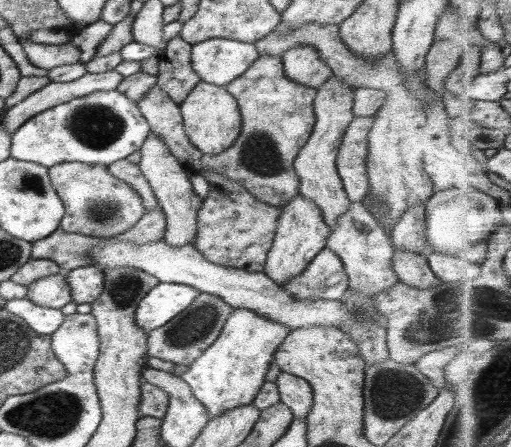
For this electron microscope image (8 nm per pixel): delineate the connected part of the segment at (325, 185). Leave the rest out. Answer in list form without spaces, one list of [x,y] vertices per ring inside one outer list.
[[[331,76],[320,88],[314,99],[316,120],[306,145],[294,159],[294,168],[299,178],[299,194],[306,200],[311,200],[320,210],[324,222],[331,227],[336,226],[338,219],[350,206],[351,200],[338,174],[336,159],[343,134],[355,117],[353,113],[354,89],[338,76]]]

